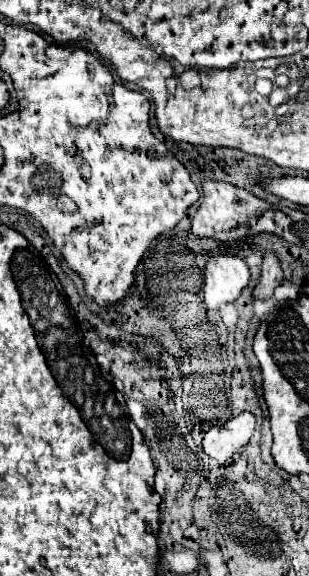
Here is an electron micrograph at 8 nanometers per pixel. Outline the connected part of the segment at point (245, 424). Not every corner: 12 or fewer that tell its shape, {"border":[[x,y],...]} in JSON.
{"border":[[255,415],[213,423],[203,449],[225,465],[251,439]]}

